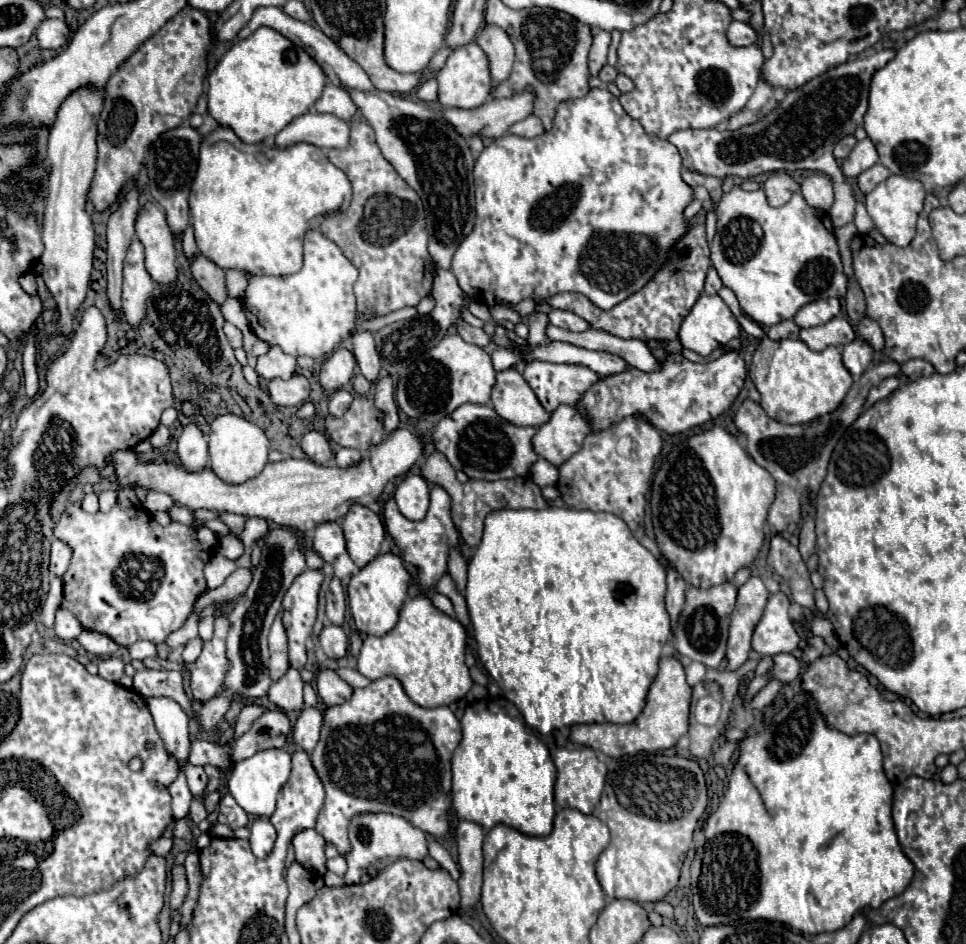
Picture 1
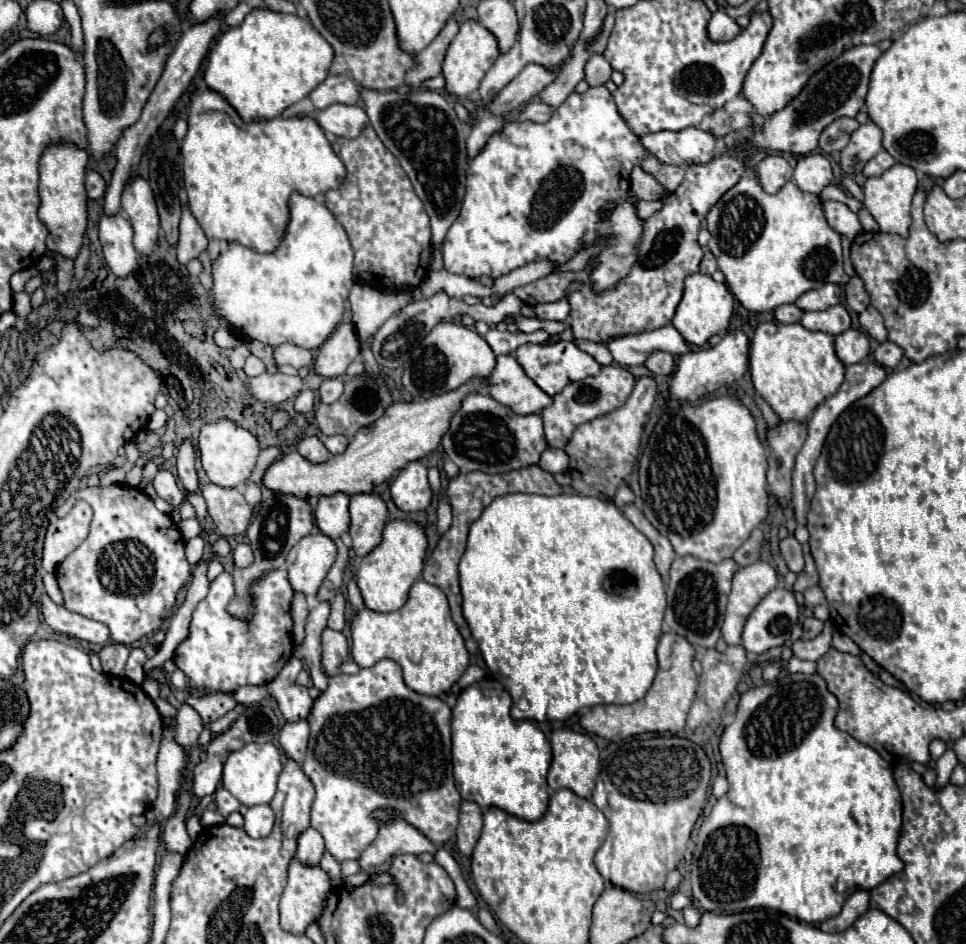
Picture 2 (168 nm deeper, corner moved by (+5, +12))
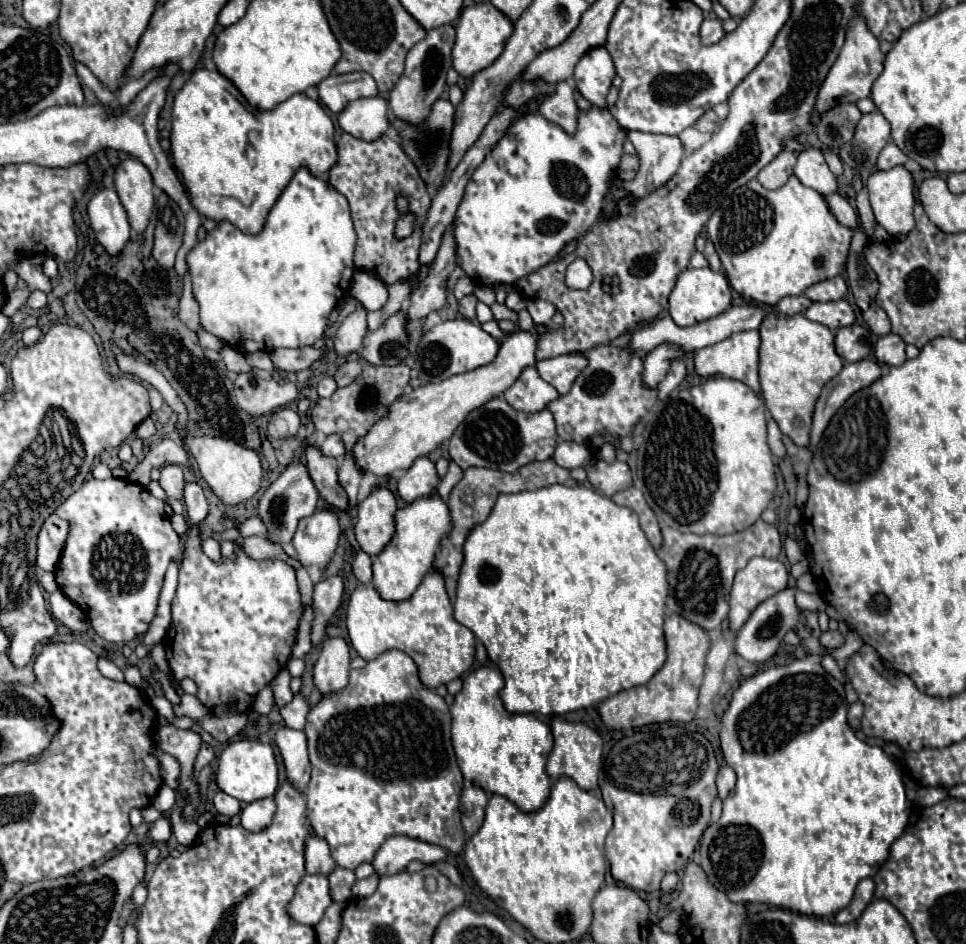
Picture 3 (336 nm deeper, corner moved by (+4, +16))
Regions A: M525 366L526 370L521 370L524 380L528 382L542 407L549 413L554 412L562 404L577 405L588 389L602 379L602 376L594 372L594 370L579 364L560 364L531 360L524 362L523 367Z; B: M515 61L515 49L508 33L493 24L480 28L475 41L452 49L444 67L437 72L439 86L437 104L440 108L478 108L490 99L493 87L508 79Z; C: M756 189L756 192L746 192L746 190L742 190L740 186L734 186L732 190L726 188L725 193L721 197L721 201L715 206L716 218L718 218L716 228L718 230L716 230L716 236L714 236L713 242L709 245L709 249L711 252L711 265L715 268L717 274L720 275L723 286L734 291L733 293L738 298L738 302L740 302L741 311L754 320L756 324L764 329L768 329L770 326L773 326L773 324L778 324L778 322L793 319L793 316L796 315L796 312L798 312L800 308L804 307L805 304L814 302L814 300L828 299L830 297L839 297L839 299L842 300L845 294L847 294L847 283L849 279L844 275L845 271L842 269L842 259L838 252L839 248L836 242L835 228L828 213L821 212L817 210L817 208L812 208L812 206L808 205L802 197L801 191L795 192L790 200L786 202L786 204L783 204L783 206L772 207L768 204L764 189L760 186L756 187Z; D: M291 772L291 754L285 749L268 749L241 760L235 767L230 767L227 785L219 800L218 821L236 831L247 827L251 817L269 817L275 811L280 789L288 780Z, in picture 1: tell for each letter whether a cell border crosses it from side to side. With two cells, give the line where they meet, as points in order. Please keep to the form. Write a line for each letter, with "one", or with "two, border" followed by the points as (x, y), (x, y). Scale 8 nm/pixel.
A: one
B: two, border (476, 41), (487, 55), (489, 74), (493, 86)
C: one
D: two, border (225, 790), (237, 803), (251, 816)

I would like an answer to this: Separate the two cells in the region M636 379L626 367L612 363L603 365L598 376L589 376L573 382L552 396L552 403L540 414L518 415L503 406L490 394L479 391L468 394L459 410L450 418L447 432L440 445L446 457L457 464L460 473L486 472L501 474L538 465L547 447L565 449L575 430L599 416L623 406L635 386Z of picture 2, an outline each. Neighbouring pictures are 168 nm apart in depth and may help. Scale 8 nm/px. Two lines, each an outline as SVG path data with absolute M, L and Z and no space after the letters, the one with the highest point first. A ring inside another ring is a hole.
M612 363L603 365L598 376L589 376L583 381L573 382L563 388L561 392L552 396L552 403L541 411L545 441L548 447L565 449L575 430L599 416L609 414L623 406L635 386L636 379L626 367Z
M483 391L468 394L463 398L459 410L450 418L449 428L442 437L440 445L445 456L457 464L462 474L474 471L501 474L518 470L518 468L526 468L526 466L538 465L542 452L548 447L540 414L515 414L511 408L503 406Z

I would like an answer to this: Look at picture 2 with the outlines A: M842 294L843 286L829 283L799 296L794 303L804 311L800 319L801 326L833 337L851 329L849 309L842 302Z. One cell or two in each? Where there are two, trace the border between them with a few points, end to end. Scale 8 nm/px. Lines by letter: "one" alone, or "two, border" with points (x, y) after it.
A: two, border (841, 302), (834, 303), (822, 310), (808, 310), (804, 312)

